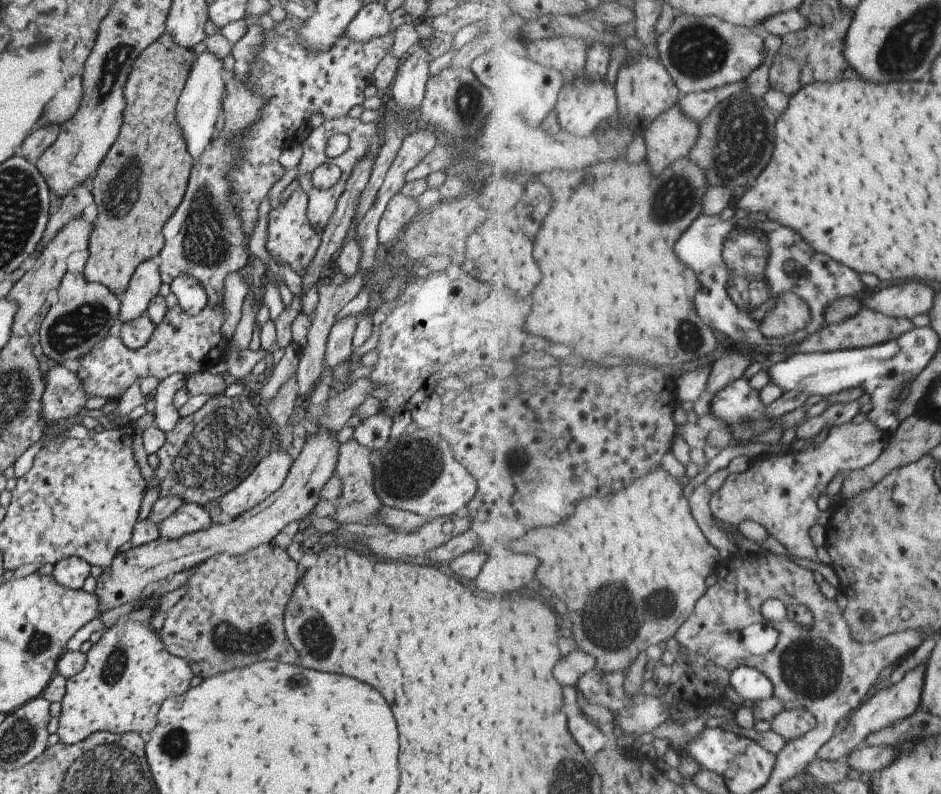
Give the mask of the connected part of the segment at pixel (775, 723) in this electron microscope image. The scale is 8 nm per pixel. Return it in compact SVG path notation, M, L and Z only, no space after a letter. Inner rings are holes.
M785 709L771 722L771 731L777 732L787 742L797 740L817 726L816 716L807 709Z

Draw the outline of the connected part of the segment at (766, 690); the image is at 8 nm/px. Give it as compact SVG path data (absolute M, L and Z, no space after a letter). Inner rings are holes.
M747 665L737 667L732 671L731 682L742 700L757 702L774 696L773 681L757 667Z

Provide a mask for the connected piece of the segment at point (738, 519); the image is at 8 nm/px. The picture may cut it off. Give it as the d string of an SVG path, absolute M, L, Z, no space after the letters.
M867 418L859 424L850 422L842 424L839 427L833 427L827 438L821 444L815 446L815 448L809 444L811 450L799 454L799 476L797 476L797 451L795 451L795 454L791 454L793 458L791 458L786 451L776 454L775 458L771 456L771 458L759 457L754 459L745 472L731 473L723 483L723 486L716 493L711 495L709 505L712 513L718 520L724 523L731 523L732 525L741 524L743 520L753 520L762 525L767 532L776 538L778 542L783 544L794 557L813 559L819 562L819 556L817 556L818 546L812 539L811 530L813 525L816 524L828 525L833 516L831 510L822 511L821 508L815 506L819 494L825 493L827 484L829 484L839 472L842 471L850 475L866 467L868 464L871 464L875 459L878 459L884 451L883 448L885 448L885 444L883 443L887 442L887 439L888 433L879 428L871 419Z

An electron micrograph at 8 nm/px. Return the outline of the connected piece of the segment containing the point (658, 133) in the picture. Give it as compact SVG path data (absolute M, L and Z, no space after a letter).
M677 104L645 130L647 161L656 175L676 160L690 156L690 152L697 146L700 124L686 115L682 106Z

